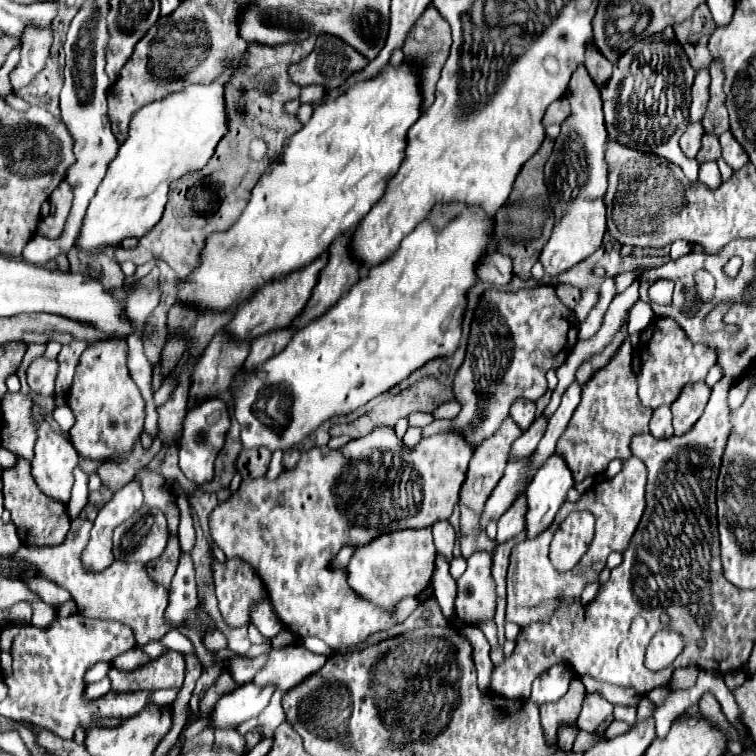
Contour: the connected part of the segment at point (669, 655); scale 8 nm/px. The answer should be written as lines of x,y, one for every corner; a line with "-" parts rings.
661,630
653,636
647,648
645,666
653,671
661,670
671,666
675,658
683,652
685,638
675,630

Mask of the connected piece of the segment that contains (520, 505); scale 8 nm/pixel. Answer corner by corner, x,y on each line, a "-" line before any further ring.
525,496
517,498
497,522
497,542
517,536
525,528

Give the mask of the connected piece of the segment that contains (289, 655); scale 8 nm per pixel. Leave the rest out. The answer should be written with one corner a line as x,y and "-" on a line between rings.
301,644
287,648
273,648
261,672
254,677
255,684
274,685
288,691
302,682
313,672
317,672
327,662
327,656
313,654

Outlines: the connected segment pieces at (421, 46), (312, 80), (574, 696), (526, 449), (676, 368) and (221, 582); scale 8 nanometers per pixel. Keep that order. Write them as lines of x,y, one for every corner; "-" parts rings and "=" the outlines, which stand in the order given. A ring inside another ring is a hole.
429,6
419,20
413,24
413,28
409,30
405,44
403,44
403,52
405,58
409,60
419,60
421,62
421,94
423,94
423,110
433,104
435,100
435,84
439,80
439,72
449,56
449,46
451,46
451,30
449,24
443,20
443,16
437,12
435,6
=
319,36
315,50
301,62
289,68
289,76
299,86
327,86
327,90
341,88
353,72
361,72
369,60
355,48
335,36
=
571,680
567,694
553,702
553,704
541,704
541,724
547,744
552,746
557,742
557,728
563,722
574,722
580,714
583,698
585,698
585,686
579,680
=
539,416
531,426
529,430
525,430
513,444
513,450
511,450
511,458
525,458
525,456
531,456
541,440
541,436
545,434
545,428
547,428
547,422
549,418
547,416
=
657,318
643,330
639,340
639,358
641,358
639,398
641,404
653,410
663,404
671,406
687,382
705,380
709,368
717,362
717,356
711,348
693,344
671,318
=
241,560
213,562
215,594
225,622
233,628
249,624
249,606
261,598
261,578

